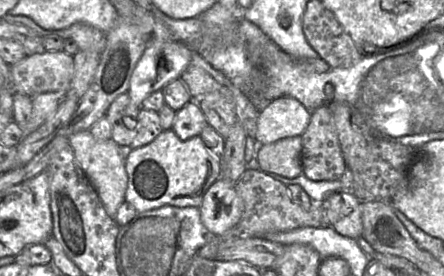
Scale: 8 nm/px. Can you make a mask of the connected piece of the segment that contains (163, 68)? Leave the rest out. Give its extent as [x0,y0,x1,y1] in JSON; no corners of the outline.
[128,40,193,107]

